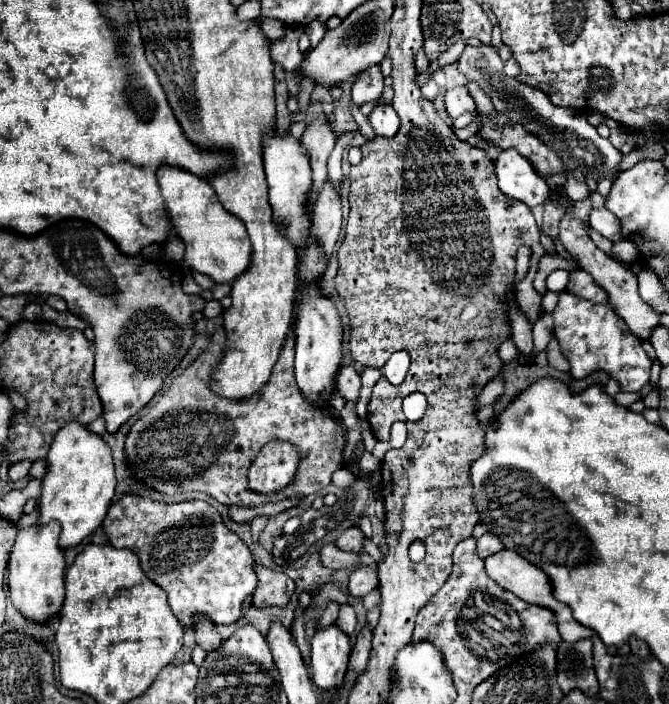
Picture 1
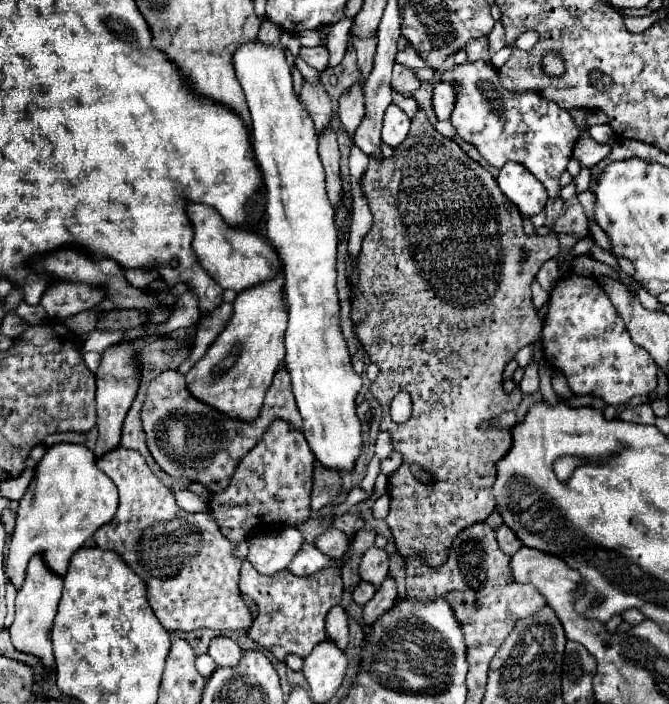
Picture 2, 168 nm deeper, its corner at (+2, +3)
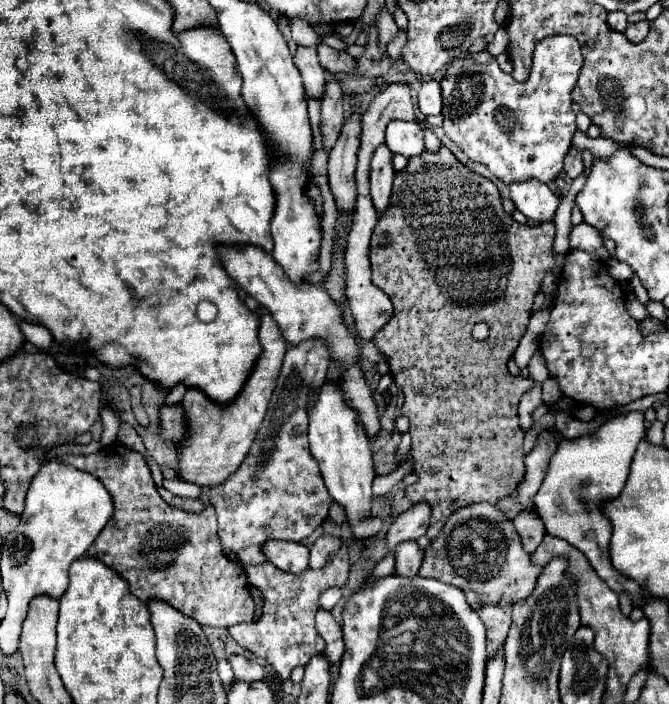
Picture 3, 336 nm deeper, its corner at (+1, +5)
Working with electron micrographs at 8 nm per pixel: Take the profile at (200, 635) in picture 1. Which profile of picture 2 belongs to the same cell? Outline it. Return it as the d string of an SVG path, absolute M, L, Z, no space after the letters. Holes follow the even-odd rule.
M215 638L215 640L211 640L209 656L217 662L217 666L229 666L229 668L233 668L243 658L243 650L231 638Z

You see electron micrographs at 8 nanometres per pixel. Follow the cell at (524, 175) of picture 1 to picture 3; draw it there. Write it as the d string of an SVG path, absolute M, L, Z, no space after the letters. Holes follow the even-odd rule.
M528 180L520 184L510 184L510 198L516 208L536 222L546 222L554 218L554 212L560 204L560 198L548 188L548 184L540 184L538 180Z

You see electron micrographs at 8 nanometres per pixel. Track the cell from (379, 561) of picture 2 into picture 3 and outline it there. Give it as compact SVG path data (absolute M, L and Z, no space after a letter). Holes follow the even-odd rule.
M424 502L412 506L404 514L400 514L386 534L386 548L390 550L390 554L396 552L398 544L424 536L426 528L428 528L426 518L430 518L430 506Z

